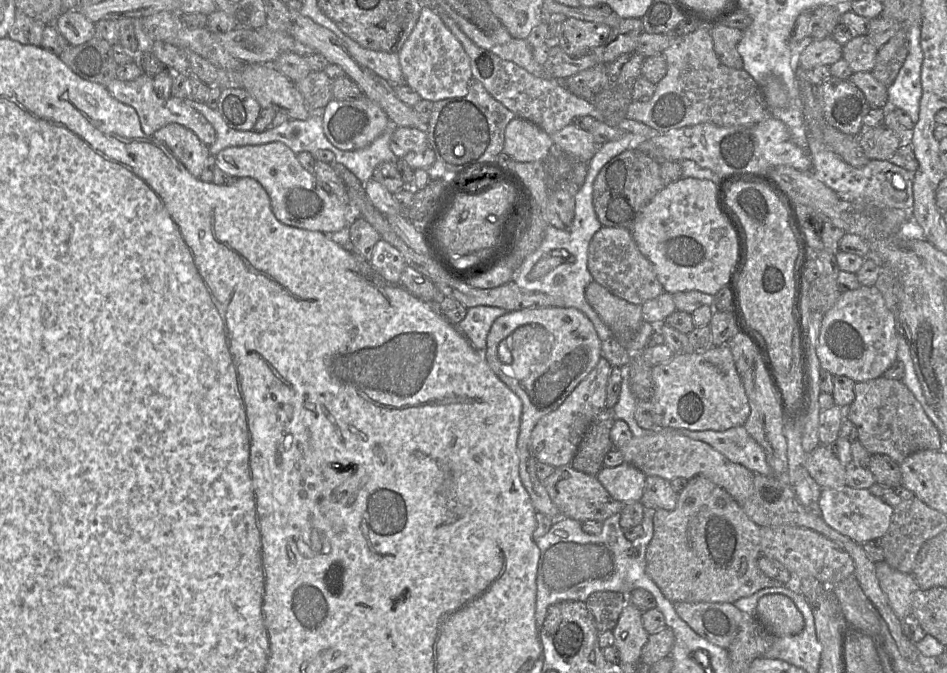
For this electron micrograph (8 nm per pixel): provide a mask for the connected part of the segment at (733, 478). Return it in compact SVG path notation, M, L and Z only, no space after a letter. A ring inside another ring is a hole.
M656 428L642 437L632 437L618 450L626 463L646 476L658 476L671 481L681 477L687 480L703 476L726 490L740 505L754 492L754 474L746 467L733 463L705 442L693 440L672 428Z

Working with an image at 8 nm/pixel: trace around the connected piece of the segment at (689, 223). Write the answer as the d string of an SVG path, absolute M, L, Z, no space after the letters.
M681 177L665 185L644 207L630 231L639 251L653 265L664 292L675 294L696 290L714 296L721 288L729 286L739 252L731 222L721 205L720 184Z

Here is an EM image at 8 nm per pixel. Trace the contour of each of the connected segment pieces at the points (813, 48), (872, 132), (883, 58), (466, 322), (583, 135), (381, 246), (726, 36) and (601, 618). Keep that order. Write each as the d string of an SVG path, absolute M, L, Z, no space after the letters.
M832 36L822 40L814 40L800 54L796 55L797 66L803 70L811 70L817 66L831 66L843 56L843 46Z
M885 125L875 128L862 128L857 137L859 145L869 160L888 160L900 147L900 138Z
M906 28L900 29L888 42L878 49L872 75L889 87L896 79L909 52Z
M476 306L467 309L465 318L456 326L473 348L484 353L489 330L493 322L507 313L505 309Z
M569 124L550 135L555 148L566 151L584 161L589 161L595 155L598 145L589 131Z
M379 240L373 250L371 268L387 282L398 285L406 263L400 252L384 240Z
M723 24L711 28L714 51L727 67L743 69L743 59L737 50L743 31Z
M597 591L585 601L600 632L613 630L627 602L627 595L614 591Z

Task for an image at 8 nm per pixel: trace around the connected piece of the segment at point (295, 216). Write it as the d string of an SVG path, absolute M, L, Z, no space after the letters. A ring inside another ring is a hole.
M282 142L228 147L215 156L215 164L234 179L256 180L267 192L273 214L285 225L331 235L350 223L348 207L326 192L314 174L305 170L296 154Z

